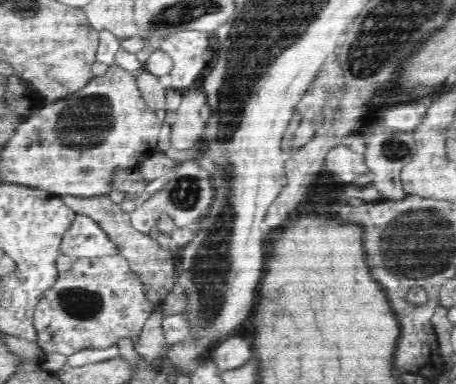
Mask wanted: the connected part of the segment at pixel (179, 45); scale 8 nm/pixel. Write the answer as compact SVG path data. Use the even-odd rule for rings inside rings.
M173 30L172 34L164 41L161 41L159 48L162 49L172 60L173 68L169 72L171 87L176 91L188 90L198 78L202 78L202 72L206 68L204 52L208 50L208 34L196 32L196 30Z

